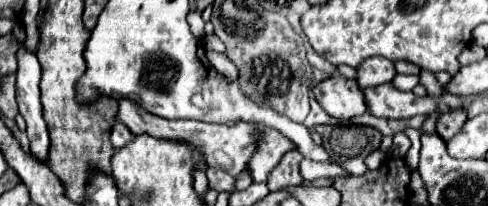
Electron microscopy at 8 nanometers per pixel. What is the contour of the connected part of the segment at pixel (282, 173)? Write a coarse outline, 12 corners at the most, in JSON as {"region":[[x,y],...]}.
{"region":[[288,151],[268,175],[268,187],[300,185],[300,153]]}

